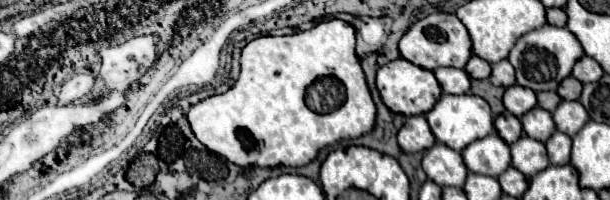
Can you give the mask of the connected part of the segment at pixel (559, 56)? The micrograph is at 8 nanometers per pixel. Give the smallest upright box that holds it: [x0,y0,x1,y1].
[509,24,583,92]

